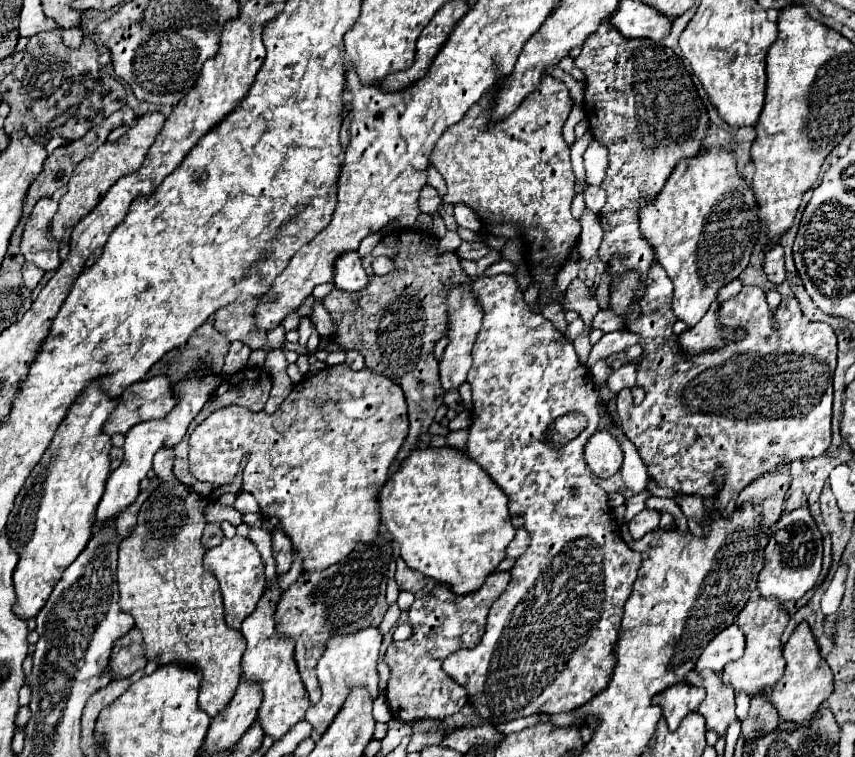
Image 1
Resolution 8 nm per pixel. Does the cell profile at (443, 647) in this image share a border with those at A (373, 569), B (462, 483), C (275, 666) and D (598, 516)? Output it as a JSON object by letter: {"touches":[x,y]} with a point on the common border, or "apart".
{"A":"apart","B":{"touches":[469,591]},"C":"apart","D":{"touches":[453,677]}}

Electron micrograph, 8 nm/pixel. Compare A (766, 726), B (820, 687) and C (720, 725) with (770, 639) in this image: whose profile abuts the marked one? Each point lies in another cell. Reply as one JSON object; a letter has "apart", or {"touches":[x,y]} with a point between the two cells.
{"A":{"touches":[758,694]},"B":{"touches":[783,669]},"C":{"touches":[726,684]}}

